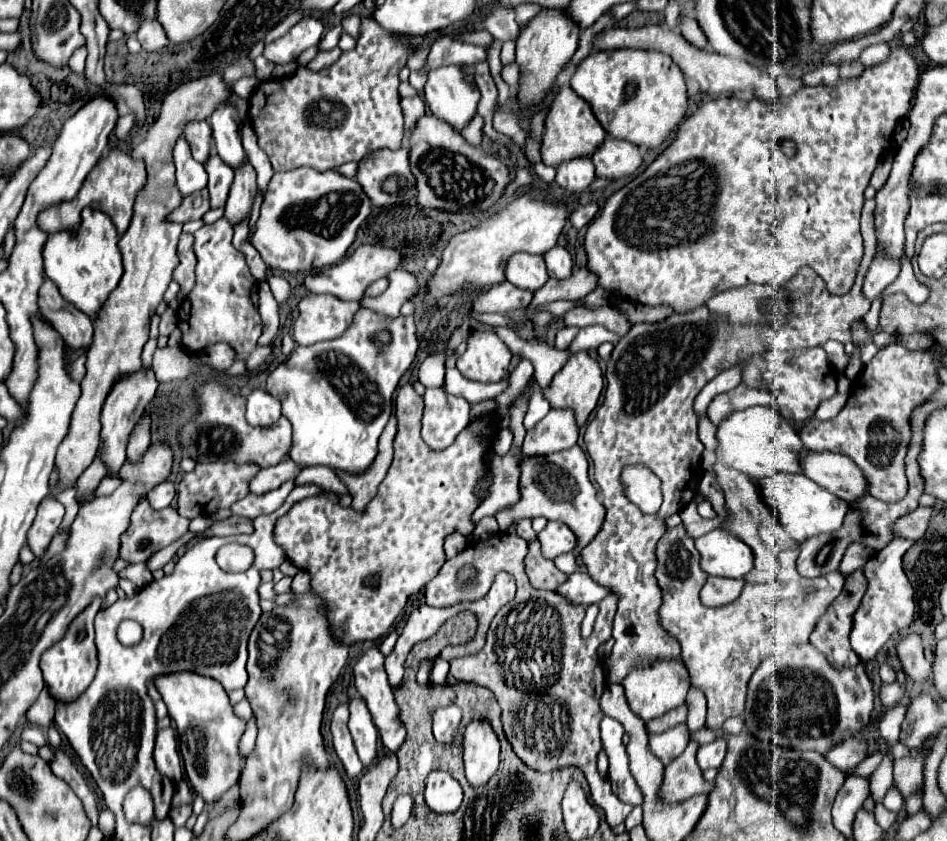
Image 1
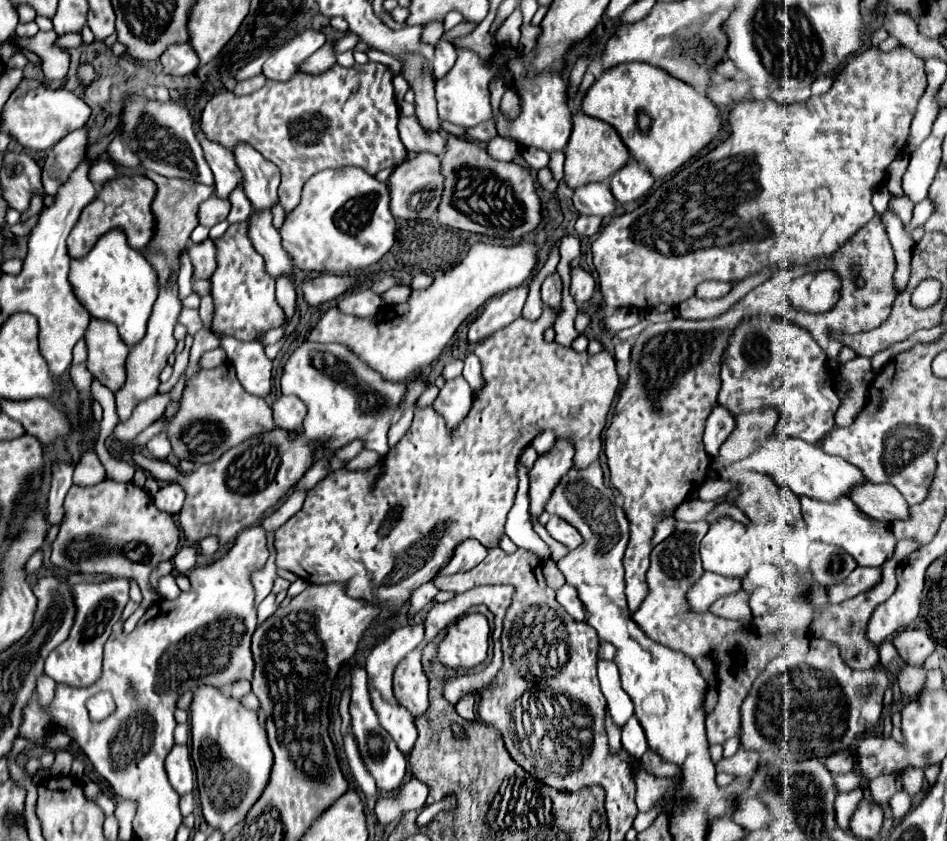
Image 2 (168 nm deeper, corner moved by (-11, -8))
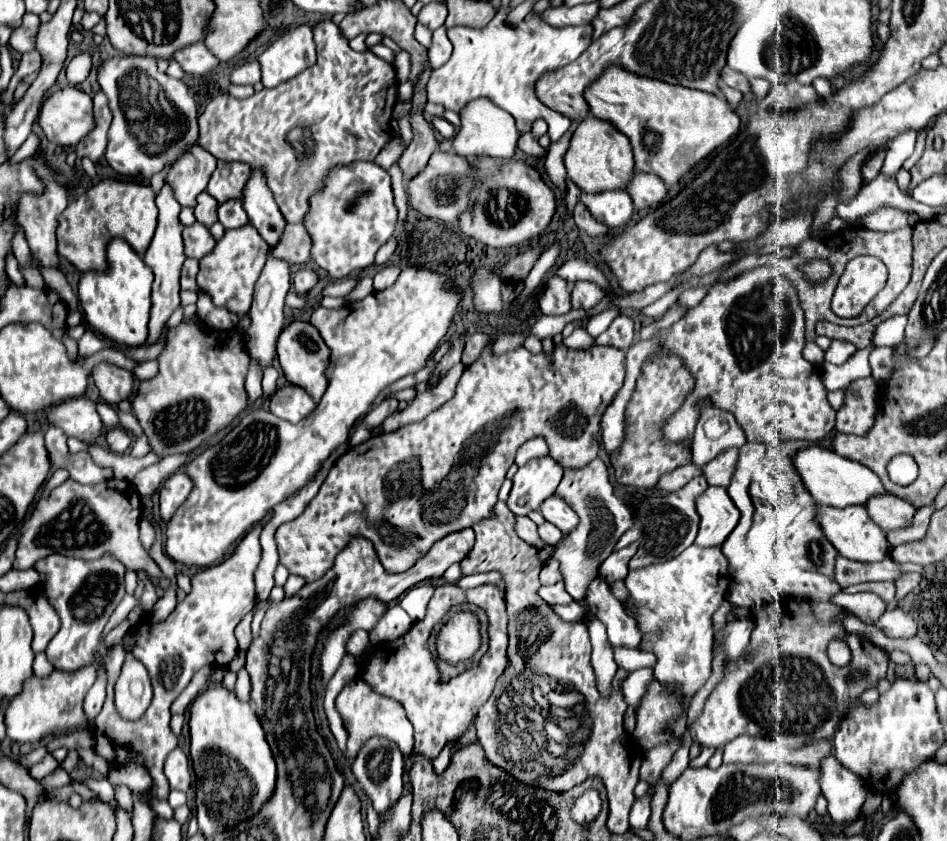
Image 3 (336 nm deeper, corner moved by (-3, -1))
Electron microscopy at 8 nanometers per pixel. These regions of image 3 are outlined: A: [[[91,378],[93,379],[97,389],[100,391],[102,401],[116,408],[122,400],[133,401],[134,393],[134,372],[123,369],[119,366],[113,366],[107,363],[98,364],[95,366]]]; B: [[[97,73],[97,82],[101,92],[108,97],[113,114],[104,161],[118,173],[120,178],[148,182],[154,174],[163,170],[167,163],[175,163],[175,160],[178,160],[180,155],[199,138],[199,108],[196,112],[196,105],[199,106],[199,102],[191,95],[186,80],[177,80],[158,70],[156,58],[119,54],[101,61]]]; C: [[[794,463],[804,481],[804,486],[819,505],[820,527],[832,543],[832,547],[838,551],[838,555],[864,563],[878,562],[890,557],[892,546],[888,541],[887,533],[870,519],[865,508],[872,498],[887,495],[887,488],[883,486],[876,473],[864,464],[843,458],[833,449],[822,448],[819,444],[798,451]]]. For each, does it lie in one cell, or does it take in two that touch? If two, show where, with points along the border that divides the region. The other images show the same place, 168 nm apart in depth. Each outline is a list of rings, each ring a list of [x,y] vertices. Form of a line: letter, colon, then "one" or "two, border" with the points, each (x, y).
A: one
B: one
C: two, border (819, 507), (842, 507), (864, 507)

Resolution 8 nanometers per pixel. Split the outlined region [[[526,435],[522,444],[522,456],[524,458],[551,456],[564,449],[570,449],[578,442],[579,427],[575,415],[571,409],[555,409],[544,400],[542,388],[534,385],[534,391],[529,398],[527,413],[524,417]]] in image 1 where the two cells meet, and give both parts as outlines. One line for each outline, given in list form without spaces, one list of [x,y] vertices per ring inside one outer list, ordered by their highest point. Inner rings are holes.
[[[534,385],[534,391],[531,392],[527,413],[525,413],[524,417],[525,429],[533,429],[541,419],[545,418],[550,409],[550,403],[544,400],[542,388],[538,388],[537,385]]]
[[[551,408],[533,429],[526,430],[522,456],[551,456],[570,449],[578,442],[579,430],[573,410]]]

